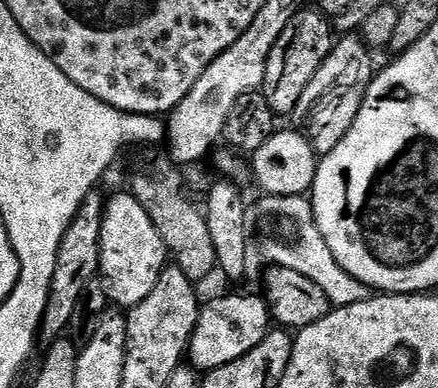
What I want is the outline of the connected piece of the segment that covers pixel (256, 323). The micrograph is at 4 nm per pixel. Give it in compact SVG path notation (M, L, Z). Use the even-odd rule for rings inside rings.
M226 294L203 305L198 312L198 323L190 337L188 362L199 372L209 372L232 360L240 360L244 352L252 352L256 344L266 339L272 329L270 308L261 297L246 294Z

